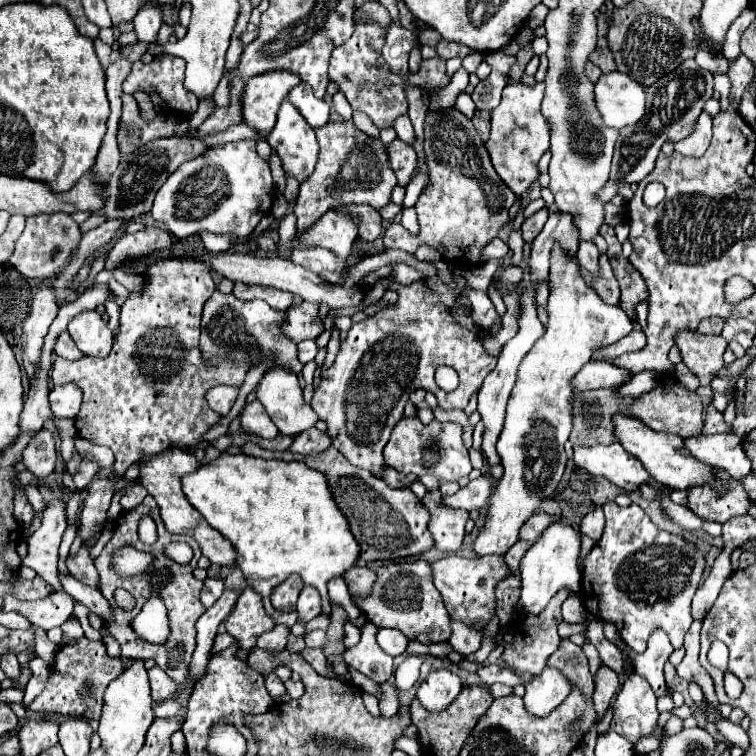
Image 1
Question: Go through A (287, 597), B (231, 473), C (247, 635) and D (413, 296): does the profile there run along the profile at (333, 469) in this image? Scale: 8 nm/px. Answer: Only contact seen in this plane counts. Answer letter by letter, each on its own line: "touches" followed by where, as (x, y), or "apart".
A: apart
B: touches (327, 487)
C: apart
D: touches (354, 464)

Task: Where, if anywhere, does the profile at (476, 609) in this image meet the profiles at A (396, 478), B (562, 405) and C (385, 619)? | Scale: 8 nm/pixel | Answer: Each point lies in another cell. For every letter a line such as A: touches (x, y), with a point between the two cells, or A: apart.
A: apart
B: touches (492, 554)
C: touches (438, 591)

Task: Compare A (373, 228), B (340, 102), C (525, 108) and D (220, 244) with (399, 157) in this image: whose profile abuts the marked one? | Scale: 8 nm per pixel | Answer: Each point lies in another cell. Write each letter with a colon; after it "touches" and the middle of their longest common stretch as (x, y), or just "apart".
A: apart
B: apart
C: apart
D: apart

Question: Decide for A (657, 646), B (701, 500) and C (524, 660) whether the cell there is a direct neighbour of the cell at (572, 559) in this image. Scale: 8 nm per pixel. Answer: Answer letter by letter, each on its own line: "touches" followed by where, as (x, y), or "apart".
A: apart
B: apart
C: touches (548, 603)

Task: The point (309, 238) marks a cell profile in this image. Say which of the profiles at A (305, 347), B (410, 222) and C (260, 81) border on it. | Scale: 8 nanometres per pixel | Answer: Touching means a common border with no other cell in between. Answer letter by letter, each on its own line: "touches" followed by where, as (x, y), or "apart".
A: apart
B: apart
C: apart

